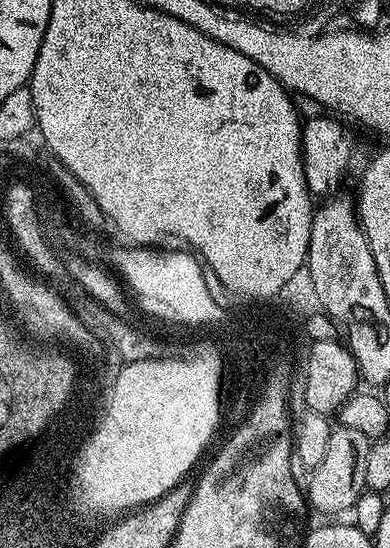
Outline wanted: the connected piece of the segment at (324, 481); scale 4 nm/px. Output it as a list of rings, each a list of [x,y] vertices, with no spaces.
[[[336,425],[329,436],[329,445],[325,448],[325,456],[321,464],[313,468],[313,472],[305,482],[305,498],[310,509],[320,510],[323,514],[335,516],[342,509],[356,505],[358,498],[365,494],[365,459],[369,456],[371,442],[357,428]]]

